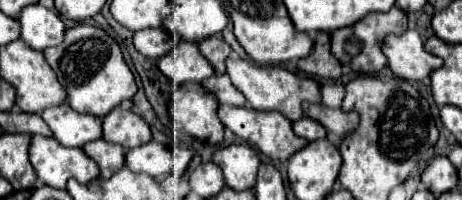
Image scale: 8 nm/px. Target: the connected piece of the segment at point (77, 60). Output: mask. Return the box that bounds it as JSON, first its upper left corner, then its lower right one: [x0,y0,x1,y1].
[43,23,137,117]

